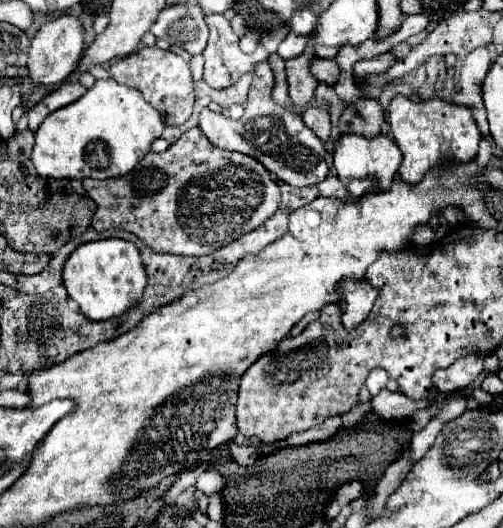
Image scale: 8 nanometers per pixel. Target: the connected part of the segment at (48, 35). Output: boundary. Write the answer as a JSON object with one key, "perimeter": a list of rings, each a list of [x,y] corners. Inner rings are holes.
{"perimeter":[[[60,16],[56,18],[52,24],[44,24],[30,46],[30,54],[28,54],[28,70],[30,70],[30,78],[36,84],[58,84],[62,82],[78,64],[80,54],[84,52],[84,26],[82,20],[76,16]]]}

